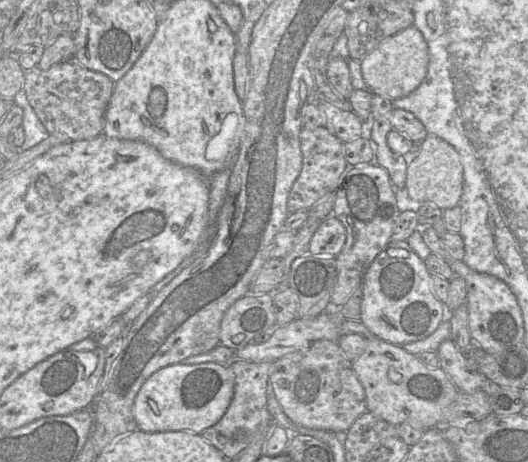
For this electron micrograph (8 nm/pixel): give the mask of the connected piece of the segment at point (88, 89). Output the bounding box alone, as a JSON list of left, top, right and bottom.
[23,61,115,141]

